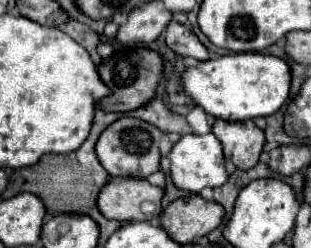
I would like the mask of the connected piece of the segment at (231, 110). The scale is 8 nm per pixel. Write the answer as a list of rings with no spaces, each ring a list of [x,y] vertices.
[[[229,53],[217,59],[187,67],[183,73],[183,91],[209,115],[225,121],[247,121],[269,117],[281,109],[291,91],[291,69],[287,61],[263,53]]]

